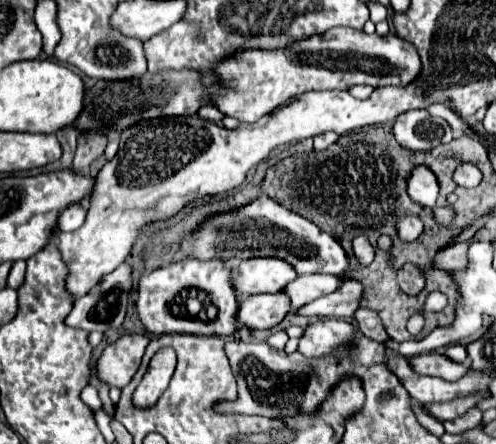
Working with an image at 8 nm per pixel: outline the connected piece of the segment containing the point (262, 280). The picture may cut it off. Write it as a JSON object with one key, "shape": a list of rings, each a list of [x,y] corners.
{"shape":[[[252,258],[236,266],[232,272],[232,286],[236,290],[236,300],[240,302],[244,296],[280,292],[294,278],[294,268],[290,268],[284,260]]]}

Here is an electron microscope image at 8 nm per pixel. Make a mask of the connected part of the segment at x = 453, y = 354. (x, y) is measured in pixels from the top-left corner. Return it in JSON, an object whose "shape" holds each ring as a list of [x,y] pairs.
{"shape":[[[452,344],[448,350],[446,350],[446,356],[452,358],[454,362],[466,362],[468,354],[466,354],[466,348],[462,344]]]}

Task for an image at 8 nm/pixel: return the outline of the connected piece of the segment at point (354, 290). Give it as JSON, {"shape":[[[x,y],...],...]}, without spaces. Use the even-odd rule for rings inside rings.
{"shape":[[[356,280],[342,282],[342,286],[322,298],[308,302],[306,306],[298,308],[298,316],[318,316],[318,318],[342,318],[348,320],[358,310],[358,302],[362,296],[362,284]]]}

